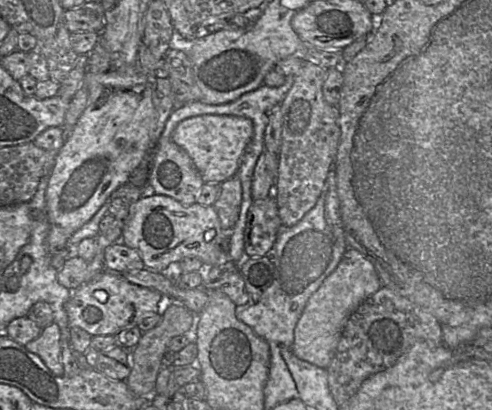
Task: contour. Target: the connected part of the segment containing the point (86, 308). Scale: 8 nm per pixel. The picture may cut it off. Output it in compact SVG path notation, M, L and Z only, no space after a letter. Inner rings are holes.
M105 269L72 290L65 309L70 329L80 327L92 336L116 336L122 330L137 326L144 317L157 313L165 303L166 299L159 291L134 284L120 272Z

